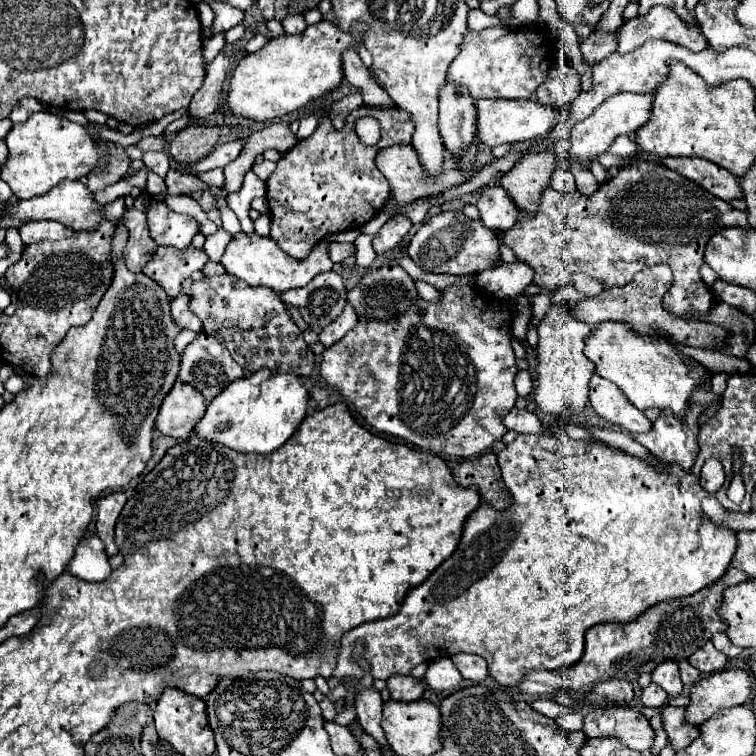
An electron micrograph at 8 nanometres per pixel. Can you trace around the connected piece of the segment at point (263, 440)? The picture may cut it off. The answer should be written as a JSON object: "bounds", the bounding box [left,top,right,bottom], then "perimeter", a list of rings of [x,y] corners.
{"bounds":[196,369,308,455],"perimeter":[[[262,369],[262,371],[256,371],[252,373],[250,377],[242,377],[238,381],[232,381],[206,409],[202,421],[196,425],[196,435],[198,437],[204,437],[204,439],[210,439],[210,441],[216,441],[220,445],[226,445],[234,451],[240,451],[240,453],[260,453],[260,455],[266,455],[270,451],[276,451],[278,447],[282,447],[292,435],[294,431],[300,427],[302,419],[306,417],[306,409],[308,409],[308,389],[302,381],[302,377],[298,375],[280,375],[280,373],[274,373],[270,369]]]}

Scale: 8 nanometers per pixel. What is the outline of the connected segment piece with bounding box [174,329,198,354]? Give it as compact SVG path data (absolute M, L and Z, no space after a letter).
M187 329L182 330L174 339L174 346L177 352L182 354L187 345L194 341L197 336L198 335L196 335L193 331Z

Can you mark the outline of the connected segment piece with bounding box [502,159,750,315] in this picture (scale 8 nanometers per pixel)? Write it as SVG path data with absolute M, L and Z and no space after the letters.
M640 159L630 167L624 167L616 177L602 183L600 189L590 197L578 191L570 195L562 195L554 187L544 189L540 197L542 201L538 205L536 216L519 218L516 227L506 231L502 237L502 241L516 253L518 261L524 261L534 269L536 285L554 291L568 285L574 273L588 273L590 277L600 279L606 285L606 289L612 289L612 287L622 287L630 283L634 273L644 267L650 267L656 263L668 263L674 279L662 303L663 307L674 315L686 315L690 311L696 311L696 313L710 311L712 293L698 273L700 263L704 263L706 241L710 241L710 237L718 233L722 225L750 227L748 211L734 209L730 203L714 197L712 193L706 193L700 185L658 165L652 159Z

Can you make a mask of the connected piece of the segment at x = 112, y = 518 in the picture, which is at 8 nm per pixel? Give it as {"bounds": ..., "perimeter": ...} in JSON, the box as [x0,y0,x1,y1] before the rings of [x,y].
{"bounds":[96,493,126,557],"perimeter":[[[110,493],[106,497],[102,497],[96,505],[98,505],[98,515],[96,515],[96,533],[102,539],[102,543],[106,545],[106,553],[108,557],[116,555],[116,543],[114,543],[114,523],[122,511],[126,503],[124,493]]]}

